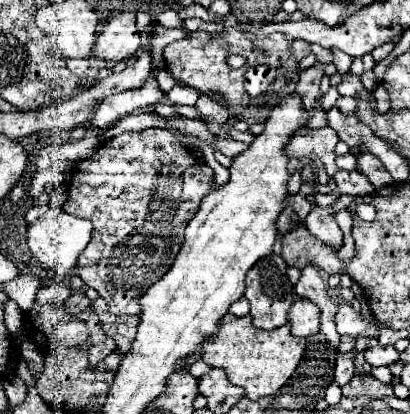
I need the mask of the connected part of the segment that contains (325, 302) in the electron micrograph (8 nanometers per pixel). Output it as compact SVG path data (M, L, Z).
M305 266L305 270L301 270L301 278L295 286L295 292L299 296L309 298L315 304L319 304L319 308L321 308L321 332L327 334L331 346L337 346L339 338L341 338L335 332L335 318L333 318L333 314L337 312L337 304L331 300L331 292L329 292L329 288L325 288L325 282L315 266Z

